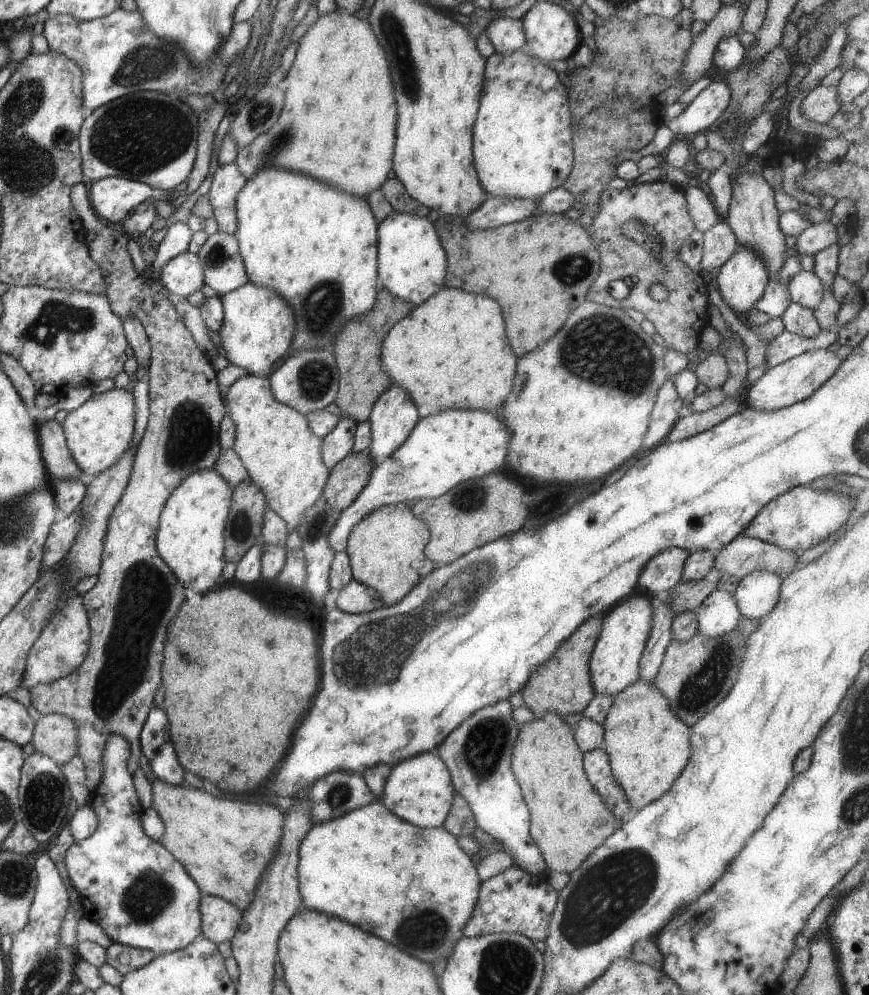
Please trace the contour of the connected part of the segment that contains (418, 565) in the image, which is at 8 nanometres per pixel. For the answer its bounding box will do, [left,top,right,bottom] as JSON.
[346,503,438,606]

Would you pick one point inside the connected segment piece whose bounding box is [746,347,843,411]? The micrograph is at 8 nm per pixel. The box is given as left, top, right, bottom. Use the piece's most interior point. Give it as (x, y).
(785, 384)

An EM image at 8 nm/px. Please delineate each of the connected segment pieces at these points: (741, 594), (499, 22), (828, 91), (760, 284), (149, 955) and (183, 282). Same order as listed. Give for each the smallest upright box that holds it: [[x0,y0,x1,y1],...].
[[733,571,784,621],[486,18,526,54],[800,85,841,122],[713,245,769,314],[107,942,158,975],[160,252,204,299]]

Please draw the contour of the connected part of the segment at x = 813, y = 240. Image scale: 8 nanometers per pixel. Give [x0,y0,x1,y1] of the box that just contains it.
[795,221,838,254]

